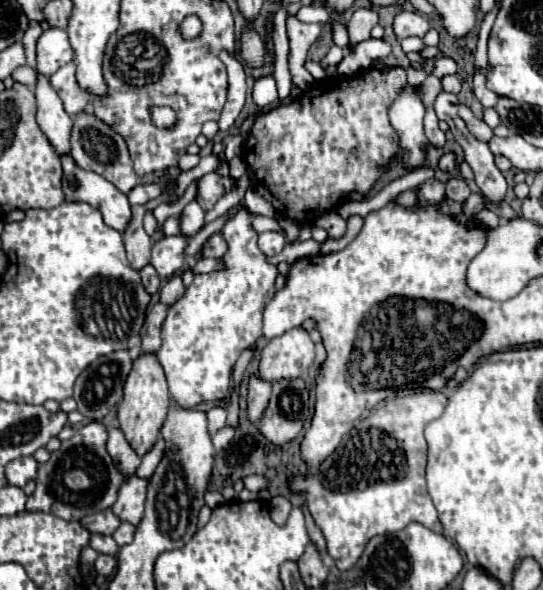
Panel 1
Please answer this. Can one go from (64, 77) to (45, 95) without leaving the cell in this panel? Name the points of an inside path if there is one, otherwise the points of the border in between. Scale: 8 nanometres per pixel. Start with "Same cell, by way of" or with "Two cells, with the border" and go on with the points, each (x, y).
Two cells, with the border (49, 78), (54, 91), (58, 93), (64, 104), (66, 113), (73, 117)

